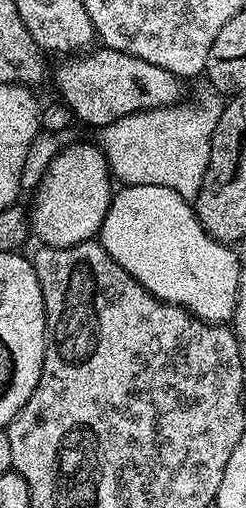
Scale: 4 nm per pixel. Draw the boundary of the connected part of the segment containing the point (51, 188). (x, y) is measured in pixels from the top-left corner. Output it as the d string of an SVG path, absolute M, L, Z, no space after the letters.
M74 144L61 149L55 155L48 169L42 176L41 184L37 185L34 205L28 208L28 228L42 239L41 243L47 248L67 248L93 240L101 233L102 223L110 209L112 199L112 173L110 164L101 147L90 144Z

